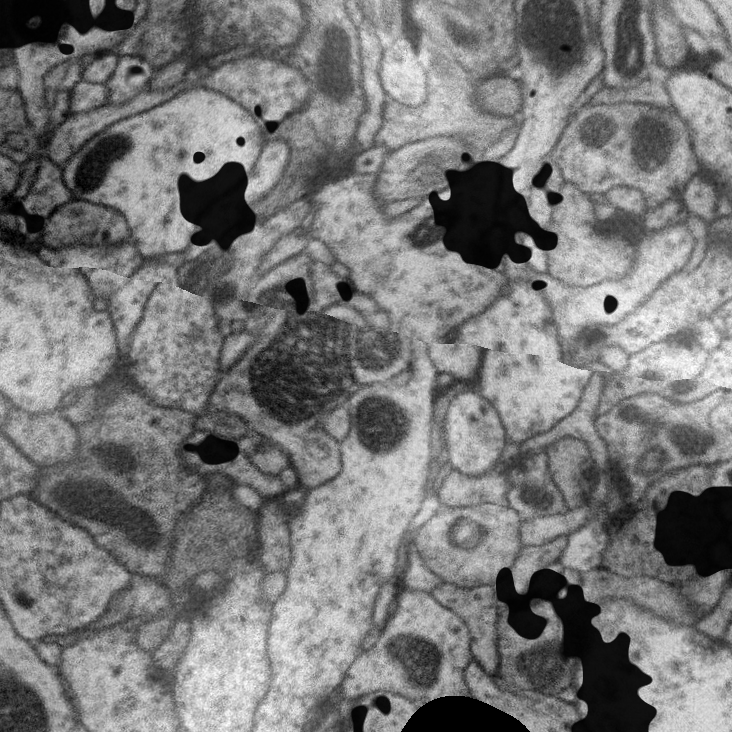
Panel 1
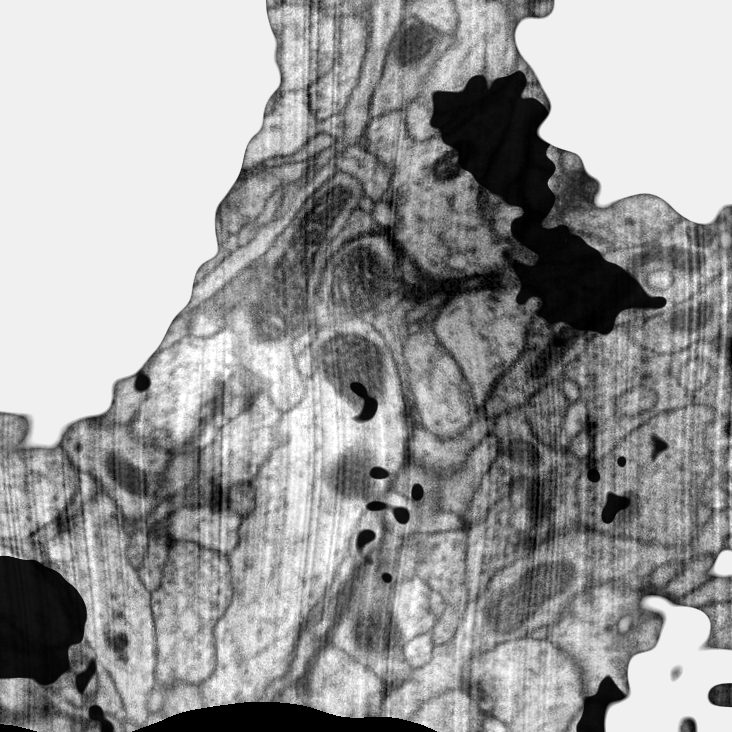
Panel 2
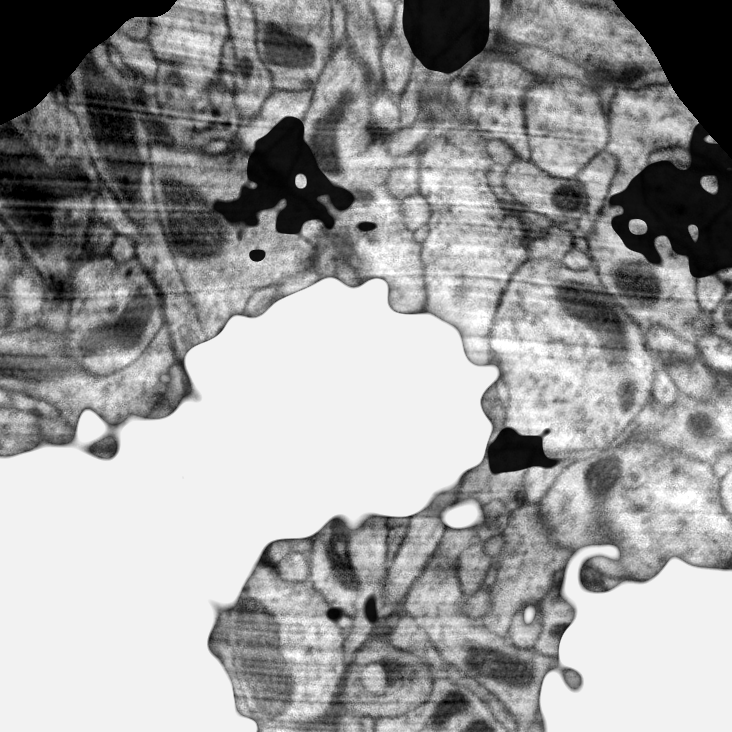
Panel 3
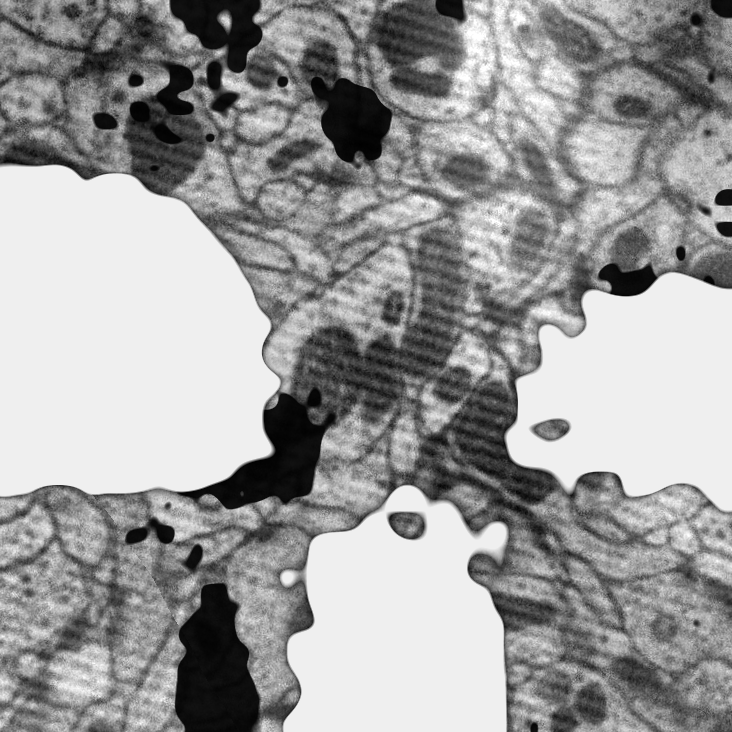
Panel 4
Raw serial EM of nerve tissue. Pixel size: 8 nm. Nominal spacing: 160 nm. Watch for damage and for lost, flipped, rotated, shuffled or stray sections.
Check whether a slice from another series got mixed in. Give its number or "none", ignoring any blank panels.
none

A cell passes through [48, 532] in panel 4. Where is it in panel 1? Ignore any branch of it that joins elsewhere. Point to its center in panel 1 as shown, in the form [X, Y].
[49, 575]

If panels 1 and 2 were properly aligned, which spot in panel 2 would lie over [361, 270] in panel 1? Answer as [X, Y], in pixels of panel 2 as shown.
[372, 207]

